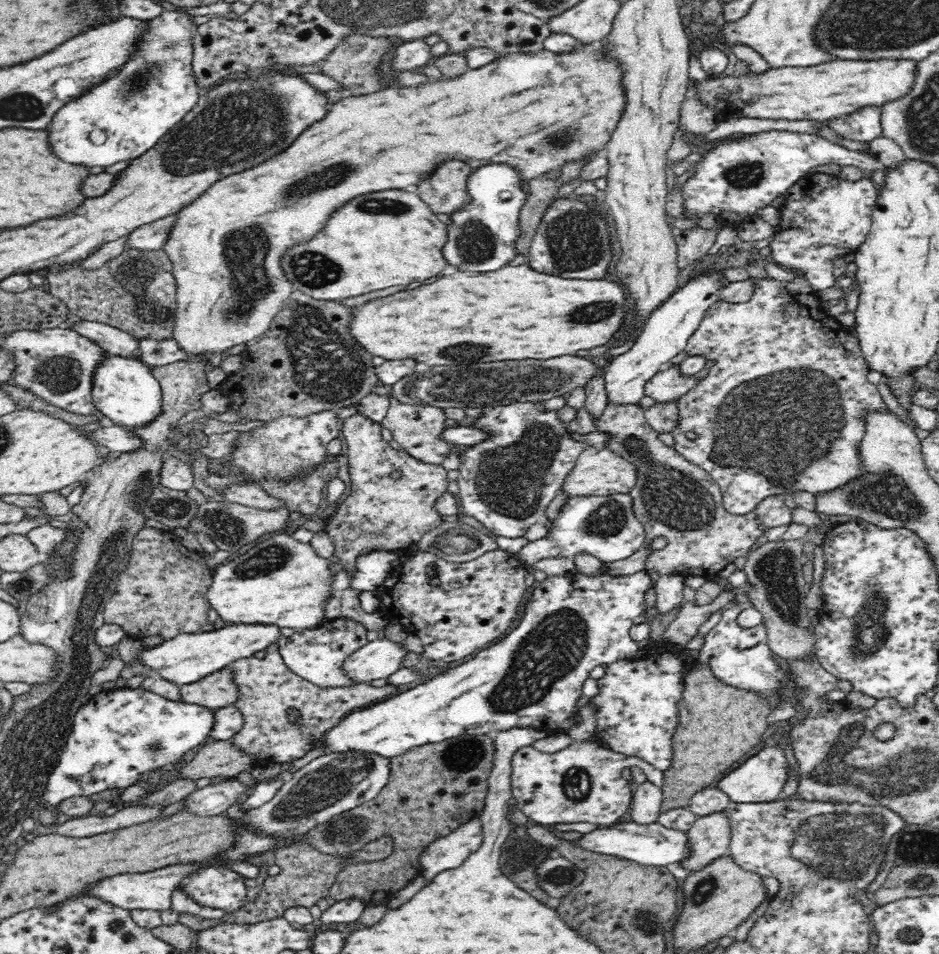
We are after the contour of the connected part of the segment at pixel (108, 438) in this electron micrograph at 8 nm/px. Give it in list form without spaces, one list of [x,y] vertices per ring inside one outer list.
[[[72,425],[74,431],[84,435],[96,446],[104,446],[112,453],[134,451],[141,446],[141,440],[134,435],[134,431],[122,429],[118,426],[103,425],[94,430],[82,430],[80,426]]]

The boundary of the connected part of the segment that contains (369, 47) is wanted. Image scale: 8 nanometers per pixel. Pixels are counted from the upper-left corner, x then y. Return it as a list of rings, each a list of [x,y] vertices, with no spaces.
[[[351,34],[345,38],[344,43],[340,43],[324,61],[319,65],[326,76],[331,76],[333,80],[338,80],[345,86],[343,91],[328,91],[325,95],[330,104],[333,105],[341,98],[370,94],[382,89],[382,78],[376,73],[382,58],[390,52],[390,48],[396,44],[394,37],[370,37],[366,35]]]

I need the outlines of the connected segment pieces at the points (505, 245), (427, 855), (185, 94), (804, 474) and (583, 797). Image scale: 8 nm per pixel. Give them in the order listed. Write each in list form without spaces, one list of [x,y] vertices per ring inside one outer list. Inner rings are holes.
[[[503,162],[478,166],[466,176],[466,191],[470,202],[449,214],[444,259],[458,272],[492,273],[510,266],[508,264],[518,254],[520,211],[528,196],[526,182],[520,178],[519,170]]]
[[[479,818],[470,819],[451,833],[434,839],[417,857],[423,877],[430,882],[437,873],[459,867],[468,854],[479,850],[482,842]]]
[[[175,9],[164,11],[160,16],[156,16],[156,18],[145,22],[147,26],[144,31],[140,32],[140,36],[136,38],[134,46],[130,48],[130,52],[132,52],[132,54],[130,54],[130,60],[124,62],[124,66],[120,68],[120,72],[118,72],[114,78],[108,78],[108,80],[100,82],[100,86],[94,86],[92,90],[84,92],[80,98],[68,102],[64,108],[58,110],[56,118],[52,118],[52,122],[50,122],[48,142],[50,142],[50,146],[52,146],[52,152],[54,152],[60,160],[72,162],[72,164],[80,164],[80,166],[88,166],[88,168],[92,168],[92,166],[106,168],[106,166],[112,166],[112,164],[116,164],[116,162],[130,161],[142,156],[144,152],[152,149],[171,128],[178,126],[181,120],[196,106],[197,100],[199,99],[198,91],[200,88],[196,82],[196,75],[192,68],[193,36],[196,28],[198,28],[198,25],[194,22],[194,17],[195,16],[190,15],[183,9]]]
[[[798,274],[792,282],[774,281],[774,279],[758,279],[756,282],[756,292],[748,302],[730,303],[718,300],[706,311],[704,318],[699,324],[699,329],[688,339],[685,351],[689,356],[703,356],[708,360],[714,360],[714,366],[709,368],[704,374],[705,378],[689,390],[682,398],[676,402],[678,407],[678,426],[670,432],[674,439],[674,450],[682,455],[690,463],[699,466],[702,470],[710,473],[716,481],[723,494],[724,509],[732,514],[746,514],[755,510],[755,507],[763,502],[767,496],[772,494],[781,495],[784,492],[792,494],[798,490],[805,490],[810,494],[818,492],[828,492],[834,488],[844,486],[846,482],[854,480],[860,476],[860,457],[858,457],[858,446],[862,440],[864,432],[864,414],[868,410],[876,408],[887,408],[882,396],[878,393],[876,385],[868,381],[868,373],[865,359],[858,346],[859,340],[848,333],[848,328],[839,324],[836,319],[826,315],[821,307],[816,290],[813,290],[806,277]],[[686,432],[696,432],[696,440],[688,439]]]
[[[574,741],[574,744],[555,754],[539,752],[528,746],[512,757],[513,802],[539,825],[553,827],[557,824],[590,822],[599,827],[610,827],[618,823],[631,807],[630,782],[622,776],[622,770],[631,766],[641,768],[648,781],[663,790],[664,774],[660,770],[640,758],[618,754],[604,746]]]

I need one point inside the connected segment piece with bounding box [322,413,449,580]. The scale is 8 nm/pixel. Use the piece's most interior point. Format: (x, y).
(381, 514)

